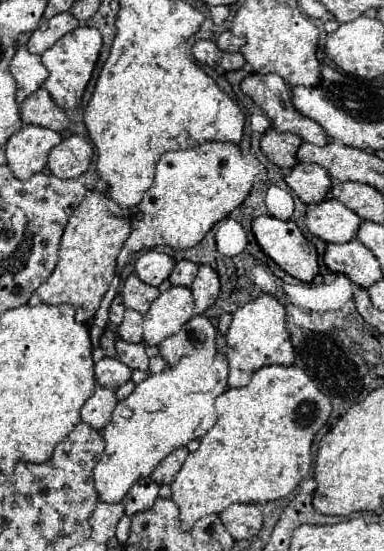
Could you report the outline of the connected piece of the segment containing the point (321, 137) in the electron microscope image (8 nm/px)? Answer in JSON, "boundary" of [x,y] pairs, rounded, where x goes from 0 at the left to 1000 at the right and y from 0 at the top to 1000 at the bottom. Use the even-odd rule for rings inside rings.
{"boundary":[[[659,132],[659,140],[643,140],[628,147],[628,162],[659,176],[659,183],[706,212],[711,220],[711,234],[716,238],[758,238],[773,241],[779,249],[789,249],[789,256],[815,260],[841,267],[841,260],[857,260],[852,241],[841,238],[841,230],[831,230],[831,223],[820,223],[815,216],[799,216],[794,209],[779,209],[779,201],[768,201],[768,194],[758,194],[758,158],[716,132]]]}

